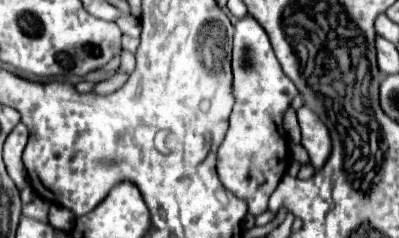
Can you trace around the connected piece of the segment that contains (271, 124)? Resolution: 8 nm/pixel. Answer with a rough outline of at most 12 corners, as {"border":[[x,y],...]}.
{"border":[[252,16],[236,24],[224,188],[258,216],[290,162],[298,90]]}

